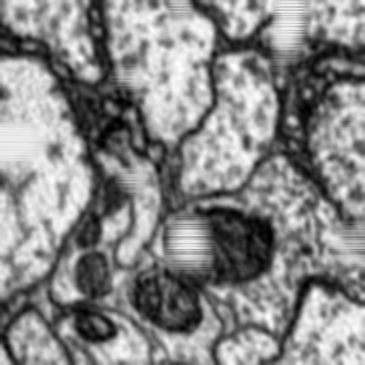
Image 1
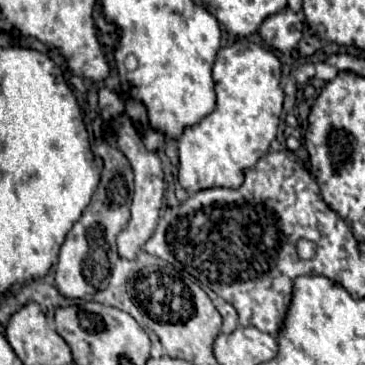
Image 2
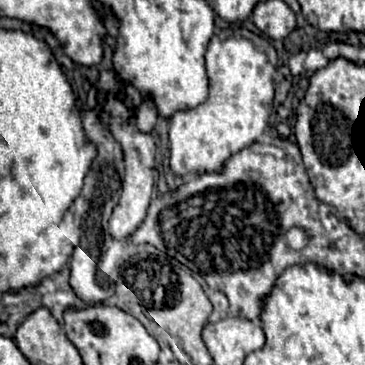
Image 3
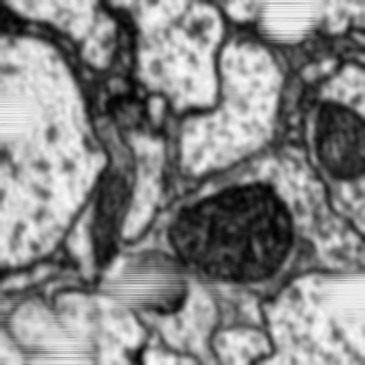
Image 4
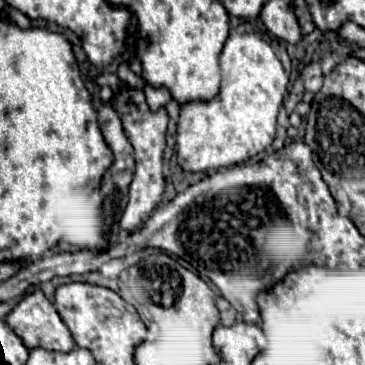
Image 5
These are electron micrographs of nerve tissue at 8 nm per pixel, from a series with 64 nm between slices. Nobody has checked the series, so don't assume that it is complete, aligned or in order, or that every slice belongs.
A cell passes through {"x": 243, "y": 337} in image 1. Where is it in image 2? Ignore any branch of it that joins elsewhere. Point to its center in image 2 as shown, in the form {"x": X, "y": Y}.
{"x": 239, "y": 353}

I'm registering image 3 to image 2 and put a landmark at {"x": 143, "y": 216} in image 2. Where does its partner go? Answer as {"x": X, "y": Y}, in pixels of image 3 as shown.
{"x": 134, "y": 207}

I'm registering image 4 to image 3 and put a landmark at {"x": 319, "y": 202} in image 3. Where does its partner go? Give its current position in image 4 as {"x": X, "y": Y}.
{"x": 328, "y": 211}

